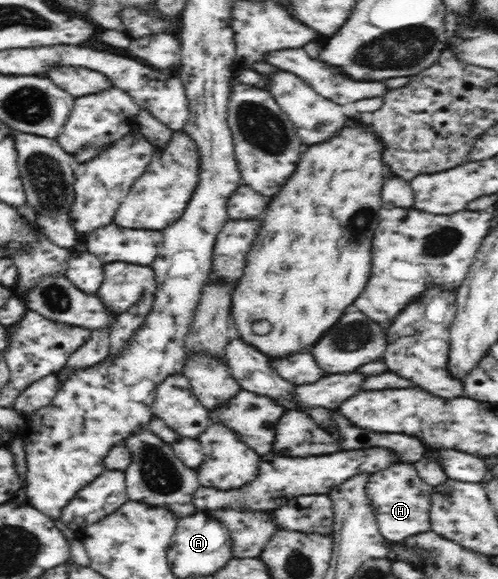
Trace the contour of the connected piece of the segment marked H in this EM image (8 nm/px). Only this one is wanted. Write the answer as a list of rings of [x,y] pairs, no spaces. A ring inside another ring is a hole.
[[[397,463],[389,469],[377,471],[367,481],[367,496],[375,509],[381,535],[389,542],[402,542],[404,539],[431,531],[431,495],[433,487],[427,485],[415,471],[411,463]]]

